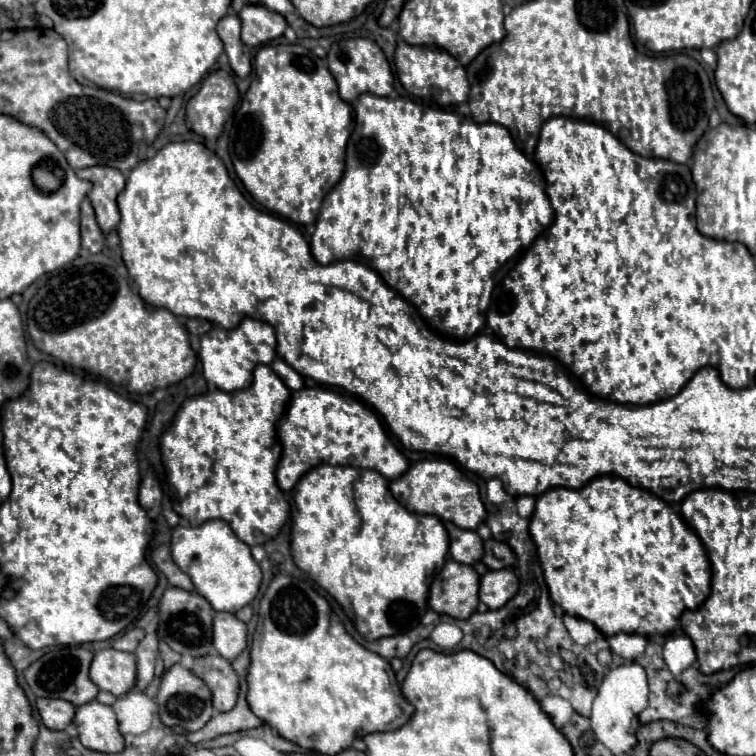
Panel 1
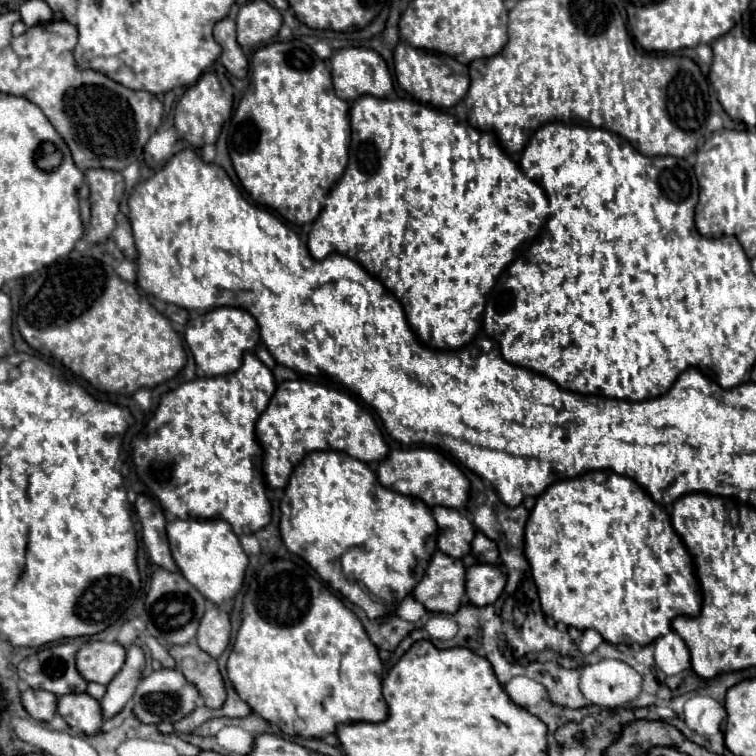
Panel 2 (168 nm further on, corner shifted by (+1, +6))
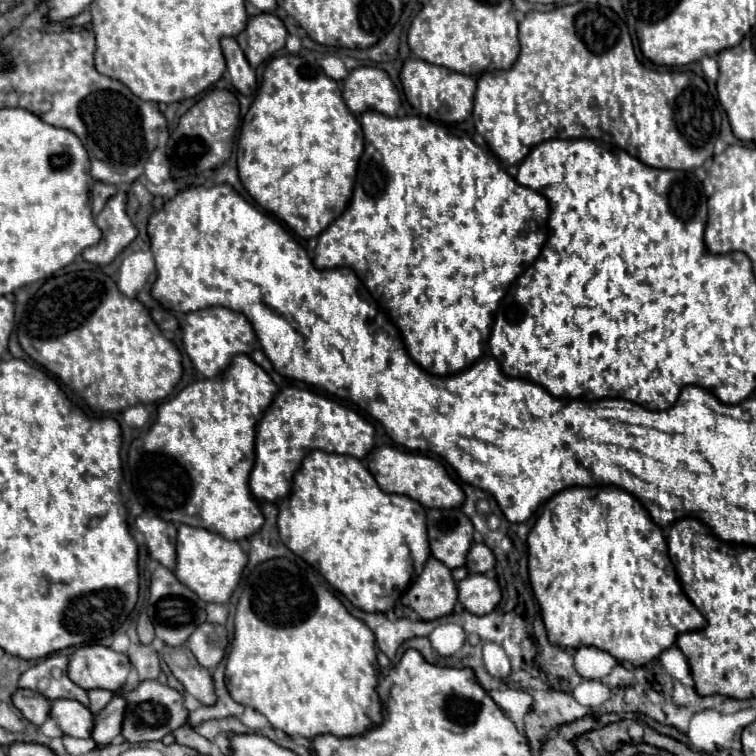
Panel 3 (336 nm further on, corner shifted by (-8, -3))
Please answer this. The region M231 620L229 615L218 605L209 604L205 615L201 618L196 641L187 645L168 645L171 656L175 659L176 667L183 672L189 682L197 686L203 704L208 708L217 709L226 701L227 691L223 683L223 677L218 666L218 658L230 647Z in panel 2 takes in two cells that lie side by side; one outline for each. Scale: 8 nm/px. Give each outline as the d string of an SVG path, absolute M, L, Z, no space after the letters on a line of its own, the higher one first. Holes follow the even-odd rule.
M209 604L201 618L196 644L200 650L218 659L230 647L231 620L229 615L218 605Z
M196 641L187 645L168 645L176 667L183 672L189 682L197 686L203 704L208 708L217 709L226 701L227 691L218 666L218 659L200 650Z

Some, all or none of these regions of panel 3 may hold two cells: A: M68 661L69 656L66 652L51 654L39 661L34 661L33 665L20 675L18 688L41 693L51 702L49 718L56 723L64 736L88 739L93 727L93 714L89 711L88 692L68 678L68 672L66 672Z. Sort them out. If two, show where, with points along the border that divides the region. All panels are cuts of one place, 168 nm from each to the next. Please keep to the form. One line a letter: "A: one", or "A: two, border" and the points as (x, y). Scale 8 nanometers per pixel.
A: two, border (50, 701), (55, 698), (74, 698), (88, 708)

